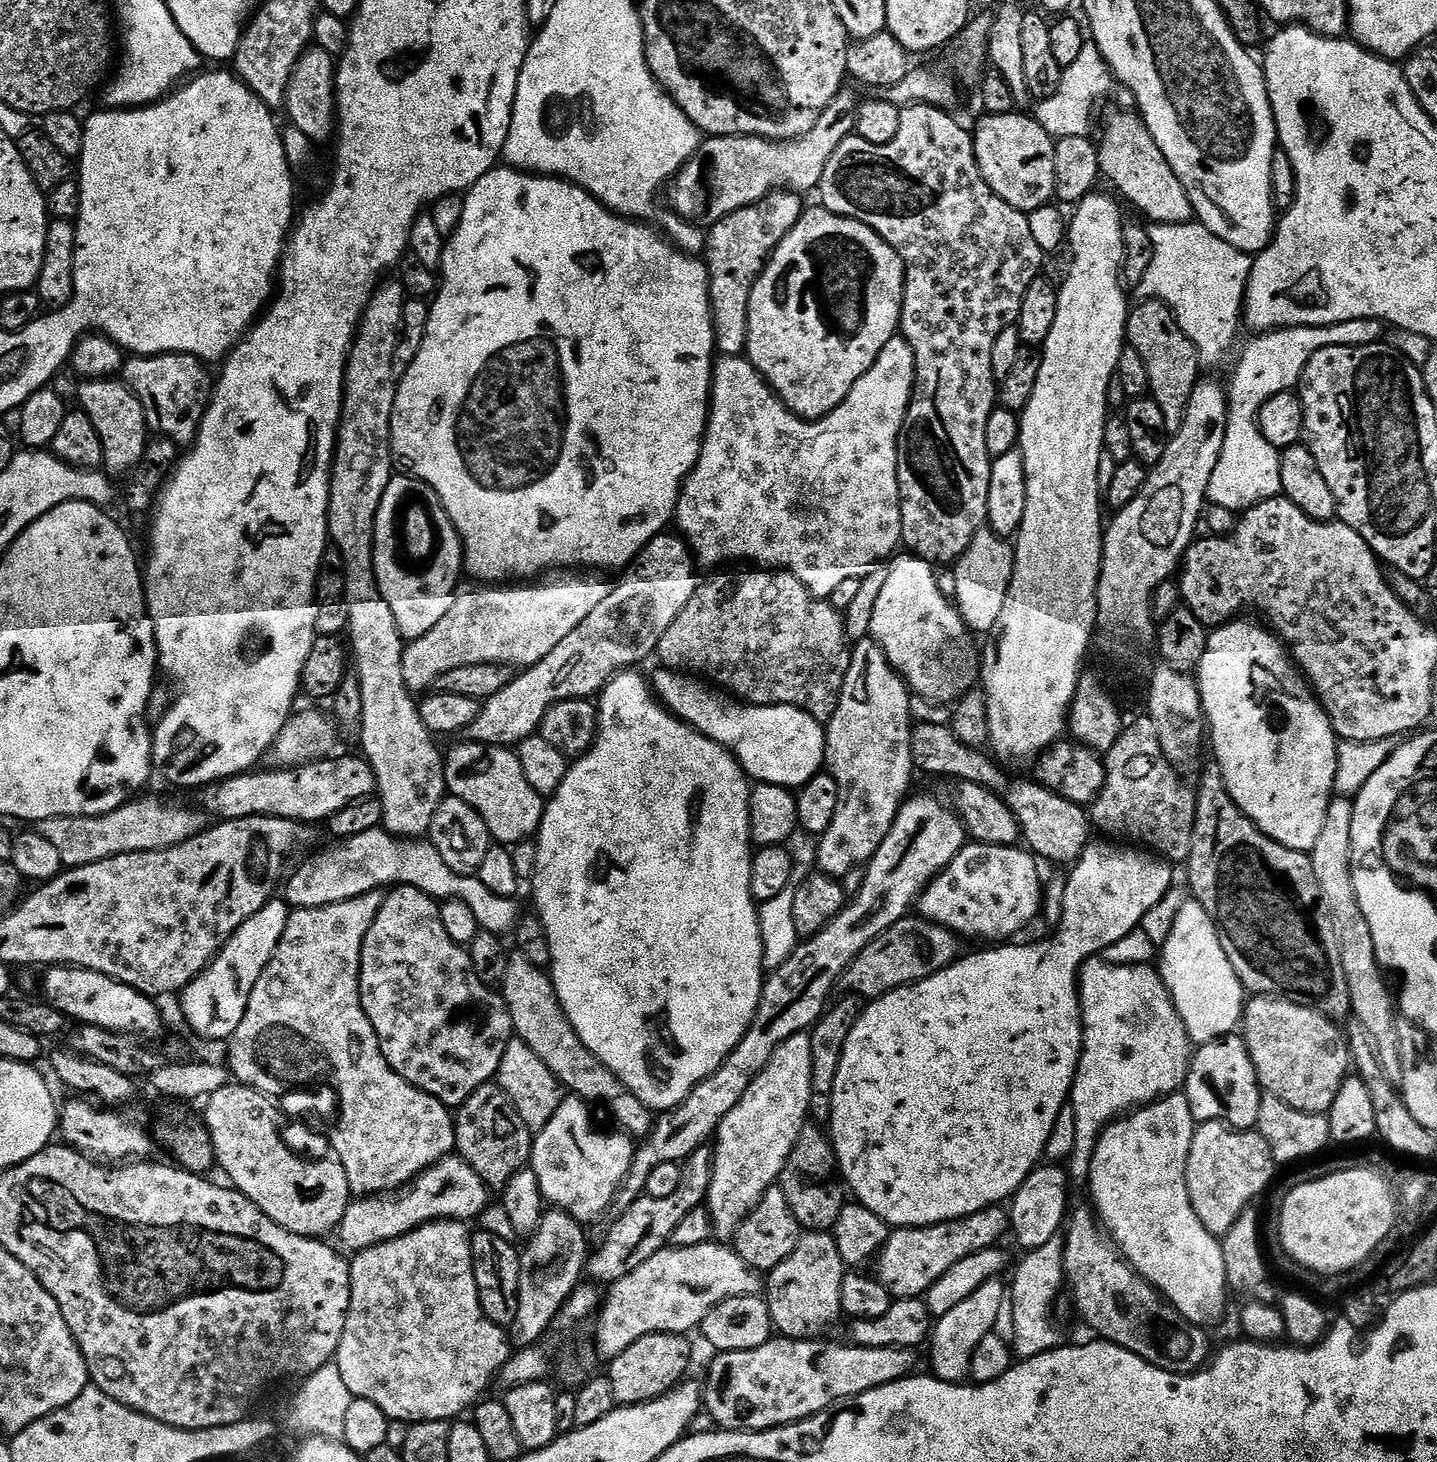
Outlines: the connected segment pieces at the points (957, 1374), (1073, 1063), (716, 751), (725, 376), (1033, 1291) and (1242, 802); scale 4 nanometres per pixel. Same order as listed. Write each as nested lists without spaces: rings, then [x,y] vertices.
[[[1003,1279],[987,1280],[966,1302],[954,1306],[950,1314],[939,1317],[935,1321],[930,1337],[932,1344],[931,1375],[937,1380],[944,1380],[948,1384],[959,1384],[969,1379],[972,1370],[974,1350],[978,1350],[978,1342],[982,1338],[993,1335],[996,1323],[1000,1320],[1000,1311],[1006,1308],[1006,1284]]]
[[[1089,843],[1083,849],[1080,859],[1075,861],[1071,869],[1073,872],[1068,876],[1068,889],[1064,892],[1064,913],[1060,916],[1061,932],[1053,940],[1048,940],[1045,944],[1028,944],[1025,948],[1019,948],[1016,942],[985,947],[988,948],[985,952],[976,952],[965,960],[957,959],[942,971],[927,976],[917,984],[887,992],[886,995],[871,1001],[861,1011],[854,1030],[850,1030],[850,1038],[846,1038],[842,1062],[838,1066],[838,1078],[834,1078],[830,1139],[843,1183],[850,1189],[851,1195],[852,1192],[856,1195],[853,1197],[859,1203],[869,1208],[885,1224],[896,1228],[928,1228],[931,1224],[963,1220],[965,1216],[1003,1205],[1011,1201],[1033,1168],[1041,1163],[1040,1155],[1056,1128],[1056,1119],[1069,1103],[1072,1083],[1076,1081],[1076,1071],[1080,1065],[1080,1051],[1084,1048],[1084,1021],[1080,1014],[1078,973],[1088,960],[1099,957],[1104,954],[1100,952],[1106,951],[1111,944],[1116,944],[1119,940],[1126,939],[1132,931],[1137,931],[1146,913],[1154,910],[1174,888],[1173,865],[1169,861],[1136,846],[1108,843],[1112,844]]]
[[[636,670],[621,672],[599,693],[596,742],[592,745],[592,751],[579,757],[569,772],[569,757],[554,750],[554,746],[550,746],[550,742],[546,742],[546,738],[538,734],[522,741],[515,749],[515,754],[522,762],[522,774],[526,774],[526,782],[534,786],[539,796],[550,798],[538,833],[540,889],[536,892],[536,900],[540,907],[536,912],[540,915],[539,923],[550,942],[550,975],[556,988],[556,997],[560,999],[560,1005],[564,1008],[572,1029],[576,1031],[586,1050],[598,1057],[647,1108],[667,1114],[682,1104],[742,1043],[756,1011],[760,1008],[760,995],[764,993],[766,983],[766,969],[758,901],[752,897],[754,852],[750,847],[752,831],[748,801],[749,777],[741,768],[739,760],[728,749],[673,716],[654,695],[651,683],[645,677],[643,680],[638,673]]]
[[[897,334],[890,338],[890,342],[886,342],[886,346],[882,346],[882,354],[878,354],[874,366],[870,366],[870,370],[862,374],[862,378],[858,378],[850,394],[835,410],[826,416],[821,416],[818,420],[806,420],[788,411],[788,407],[781,402],[772,387],[764,381],[764,375],[747,358],[720,356],[712,366],[712,394],[708,410],[708,427],[704,430],[704,445],[694,470],[689,474],[680,490],[674,517],[675,527],[680,527],[679,535],[691,548],[695,563],[704,569],[716,568],[719,564],[728,564],[731,560],[749,560],[752,563],[749,565],[759,566],[764,570],[787,570],[797,580],[802,581],[813,596],[827,598],[841,582],[846,582],[846,578],[863,577],[877,562],[887,561],[897,551],[895,548],[899,549],[902,544],[896,439],[900,436],[904,418],[908,414],[908,404],[912,400],[912,387],[915,384],[914,350],[904,341],[903,335]]]
[[[1059,1235],[1050,1238],[1046,1245],[1031,1249],[1025,1255],[1027,1257],[1021,1262],[1012,1284],[1010,1282],[1010,1312],[1012,1308],[1012,1328],[1014,1330],[1012,1348],[1019,1359],[1028,1360],[1030,1357],[1037,1357],[1038,1354],[1046,1353],[1052,1348],[1059,1347],[1061,1343],[1060,1336],[1050,1320],[1050,1312],[1058,1290],[1060,1288],[1063,1289],[1066,1282],[1064,1275],[1064,1252],[1064,1236]]]
[[[1237,618],[1229,623],[1220,625],[1208,637],[1208,650],[1202,654],[1202,662],[1198,669],[1200,697],[1204,703],[1204,718],[1210,729],[1210,748],[1216,751],[1215,763],[1220,766],[1224,776],[1224,785],[1234,798],[1234,802],[1251,818],[1260,829],[1272,840],[1278,841],[1295,852],[1311,853],[1312,849],[1321,843],[1320,835],[1324,832],[1324,823],[1328,820],[1328,807],[1332,804],[1336,786],[1336,749],[1338,737],[1330,718],[1324,713],[1324,707],[1314,695],[1307,679],[1298,671],[1297,665],[1290,659],[1285,645],[1279,636],[1273,634],[1263,623],[1251,624],[1248,618]]]

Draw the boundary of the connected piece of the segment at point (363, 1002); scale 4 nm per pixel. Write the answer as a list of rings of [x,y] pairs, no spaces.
[[[396,886],[384,899],[370,930],[364,939],[362,954],[360,955],[360,1005],[370,1018],[370,1026],[374,1026],[374,1034],[380,1043],[382,1054],[386,1062],[402,1077],[407,1084],[412,1084],[415,1088],[421,1088],[426,1094],[438,1098],[443,1104],[448,1105],[449,1109],[459,1109],[460,1105],[465,1104],[482,1085],[489,1083],[499,1073],[502,1054],[506,1054],[506,1046],[514,1038],[512,1031],[512,1019],[510,1010],[506,1006],[503,995],[499,991],[493,990],[489,985],[484,984],[479,978],[472,965],[471,955],[461,945],[456,944],[450,934],[446,934],[446,926],[442,926],[440,917],[440,904],[433,900],[422,890],[409,888],[407,886]]]

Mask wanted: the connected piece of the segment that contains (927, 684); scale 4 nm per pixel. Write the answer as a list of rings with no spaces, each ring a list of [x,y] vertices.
[[[915,554],[903,555],[897,555],[887,565],[886,582],[882,582],[882,590],[874,602],[871,639],[876,639],[873,641],[884,651],[888,663],[903,676],[915,695],[917,692],[922,699],[933,700],[936,706],[955,705],[977,687],[982,676],[982,652],[976,649],[977,637],[960,617],[959,608],[941,588],[937,569]]]

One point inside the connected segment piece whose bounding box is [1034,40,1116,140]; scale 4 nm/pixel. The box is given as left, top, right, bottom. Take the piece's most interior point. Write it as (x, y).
(1068, 112)

